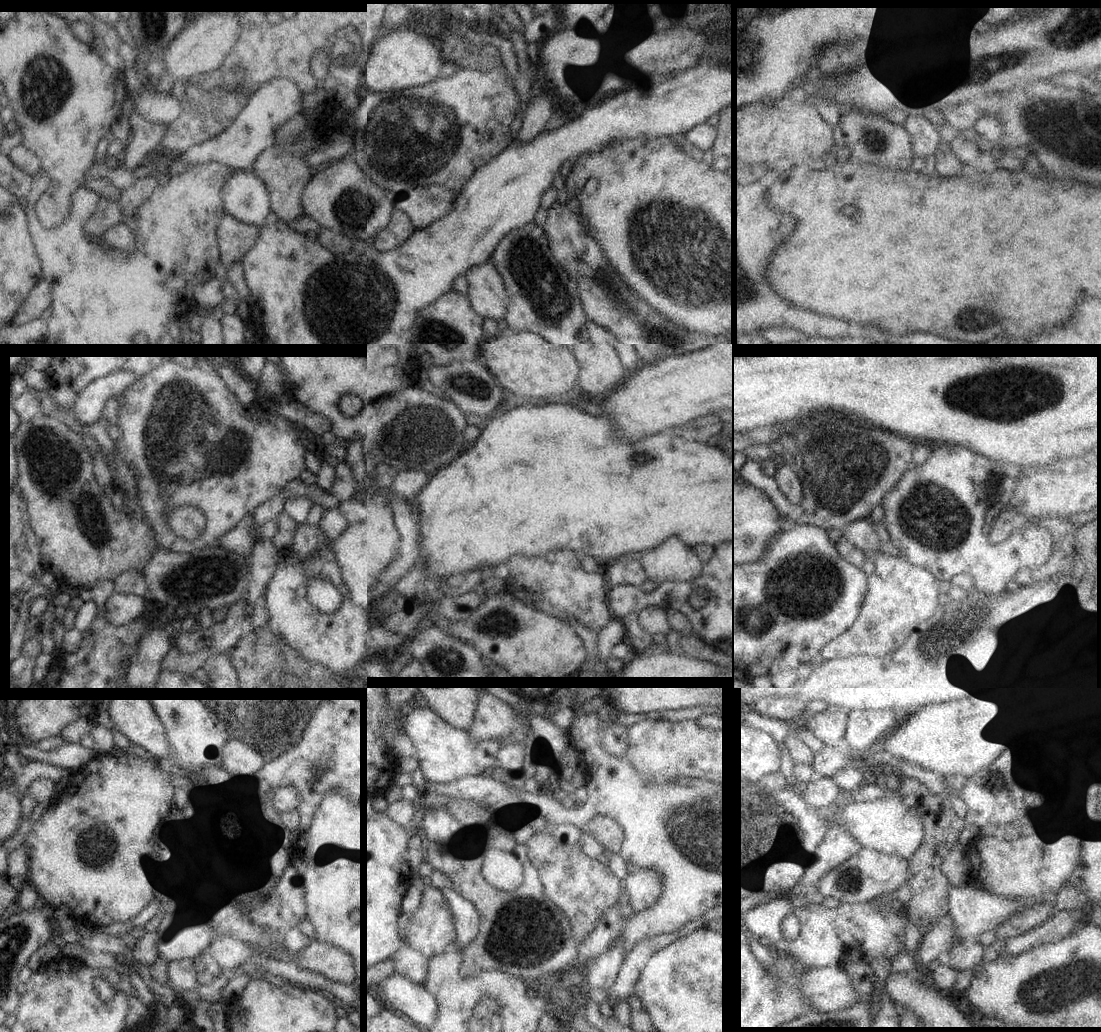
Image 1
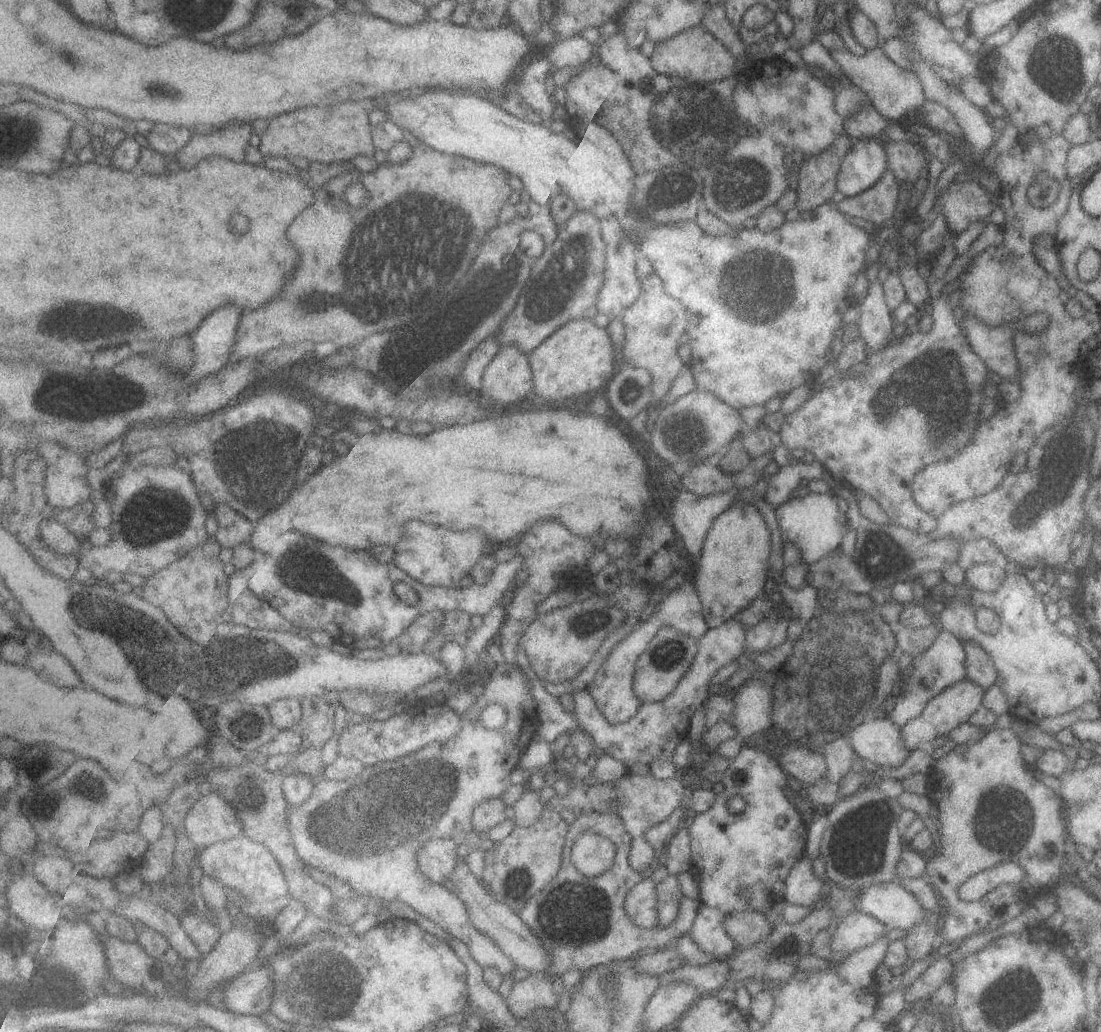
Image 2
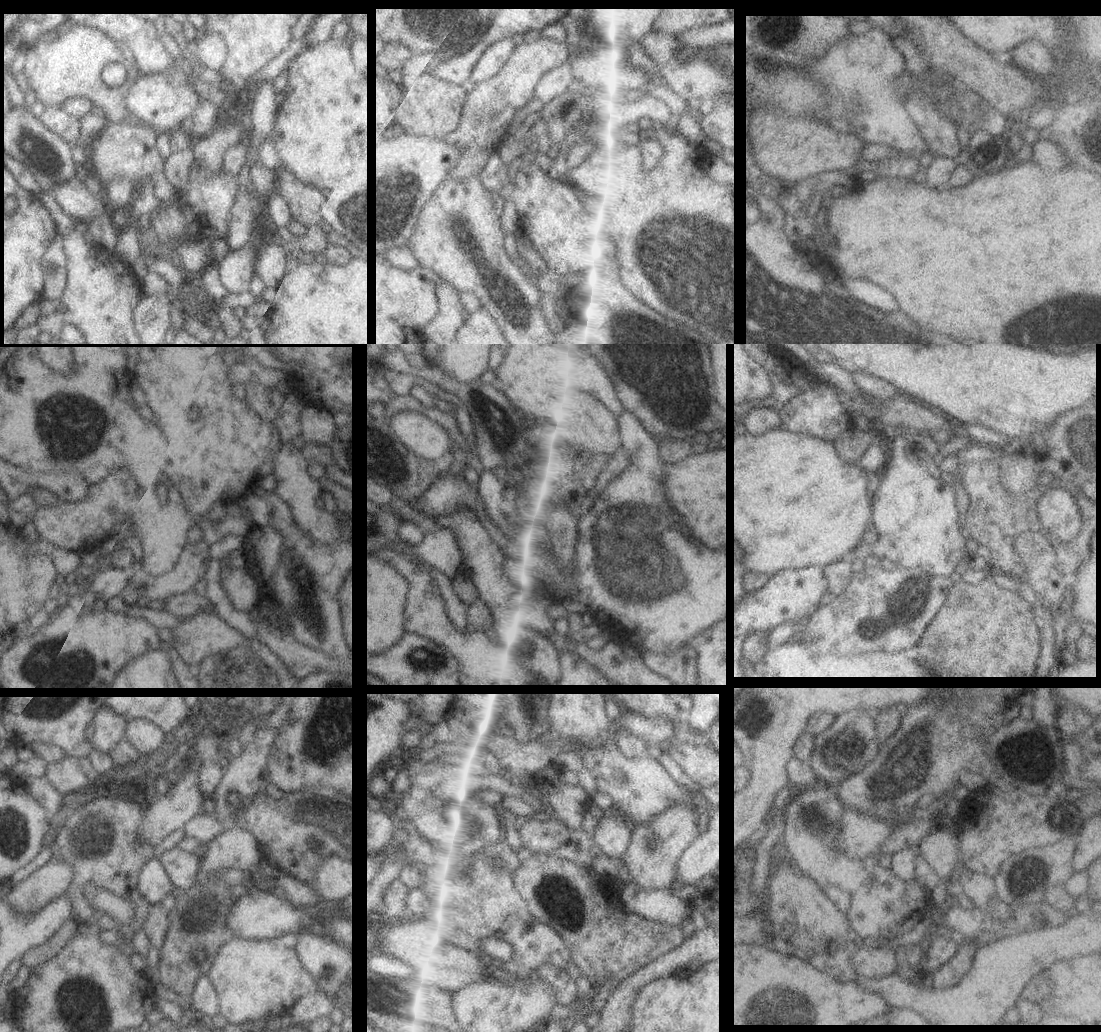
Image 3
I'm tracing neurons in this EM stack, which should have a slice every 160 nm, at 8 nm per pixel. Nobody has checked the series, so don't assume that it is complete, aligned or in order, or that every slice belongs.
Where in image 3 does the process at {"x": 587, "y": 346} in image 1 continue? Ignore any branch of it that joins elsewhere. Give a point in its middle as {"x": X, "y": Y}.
{"x": 585, "y": 424}

